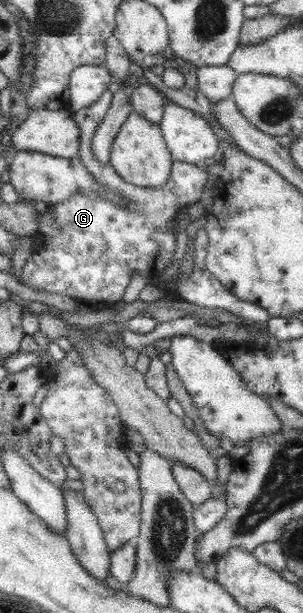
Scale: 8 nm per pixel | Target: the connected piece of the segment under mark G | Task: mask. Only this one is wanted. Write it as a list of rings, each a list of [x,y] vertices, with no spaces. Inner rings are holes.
[[[104,91],[104,95],[90,107],[75,111],[75,118],[81,131],[81,150],[79,157],[86,169],[110,191],[121,193],[127,199],[127,208],[115,206],[107,202],[102,196],[84,196],[76,194],[65,202],[49,205],[44,211],[40,211],[39,228],[33,245],[33,254],[27,259],[22,269],[21,284],[38,292],[45,291],[50,294],[60,294],[68,296],[79,303],[90,308],[103,308],[106,304],[116,303],[122,300],[124,290],[130,280],[132,272],[142,274],[146,284],[158,288],[164,293],[165,297],[176,296],[180,301],[199,305],[200,307],[212,307],[212,309],[222,309],[228,311],[237,318],[250,321],[261,321],[265,323],[270,317],[263,307],[258,307],[254,303],[240,301],[233,297],[208,273],[205,268],[194,269],[190,271],[188,279],[180,281],[180,277],[174,276],[174,279],[165,279],[162,275],[164,269],[172,261],[174,247],[176,247],[175,235],[168,228],[167,223],[171,223],[177,212],[187,204],[198,202],[202,187],[206,183],[207,170],[196,166],[193,163],[184,163],[173,160],[167,181],[158,187],[138,187],[136,184],[125,182],[110,164],[103,164],[93,150],[93,137],[97,127],[103,122],[104,114],[107,113],[108,106],[111,105],[110,91]]]

